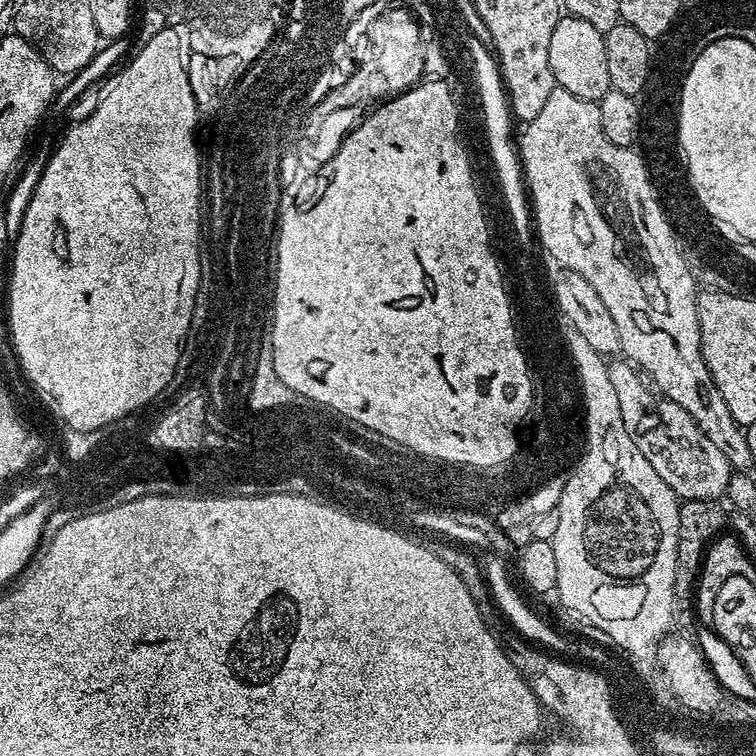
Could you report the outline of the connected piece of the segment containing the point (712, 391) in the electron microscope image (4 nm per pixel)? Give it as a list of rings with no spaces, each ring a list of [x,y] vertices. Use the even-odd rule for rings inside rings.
[[[559,86],[550,94],[550,99],[547,100],[546,106],[542,106],[542,111],[538,113],[538,118],[527,121],[523,128],[524,133],[521,136],[519,133],[518,136],[518,153],[519,159],[522,161],[523,179],[526,181],[527,191],[530,193],[530,208],[534,213],[534,232],[538,237],[539,246],[541,244],[557,260],[557,265],[561,269],[568,269],[582,274],[583,278],[586,278],[590,285],[594,286],[595,293],[602,298],[603,305],[606,306],[607,310],[610,310],[610,315],[614,318],[615,325],[618,326],[618,335],[621,338],[620,352],[667,399],[678,402],[678,406],[682,406],[682,410],[686,410],[686,414],[690,414],[695,418],[700,424],[702,434],[706,434],[706,438],[710,438],[710,442],[714,442],[714,447],[726,457],[726,462],[730,462],[733,470],[740,474],[747,473],[749,471],[748,467],[753,467],[754,464],[750,458],[748,433],[734,418],[734,414],[730,414],[730,409],[726,407],[726,401],[722,399],[722,394],[718,394],[718,386],[714,386],[714,378],[710,378],[710,370],[702,358],[698,306],[696,305],[698,295],[696,279],[687,266],[687,260],[680,260],[680,248],[676,248],[678,238],[672,240],[672,234],[676,229],[673,222],[669,219],[668,212],[665,211],[664,204],[657,199],[655,201],[643,200],[643,189],[646,186],[647,179],[642,177],[638,170],[638,161],[634,159],[630,151],[622,150],[621,146],[614,146],[614,142],[610,142],[610,138],[606,138],[606,130],[602,130],[602,114],[597,101],[587,100],[586,98],[574,98],[574,94],[570,94],[570,90]]]

